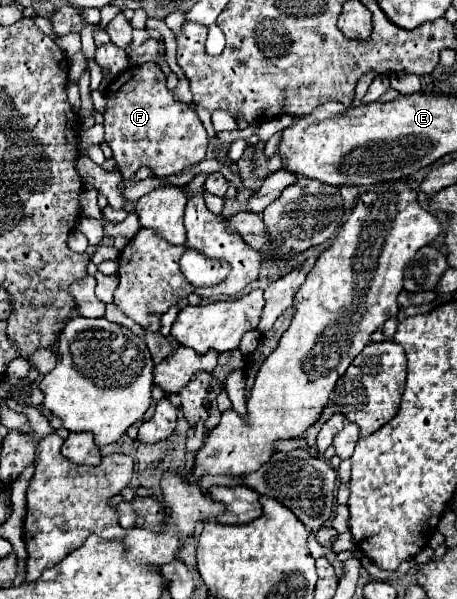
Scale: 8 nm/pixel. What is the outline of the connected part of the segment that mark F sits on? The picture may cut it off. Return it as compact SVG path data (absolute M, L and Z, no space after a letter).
M146 62L130 70L134 70L132 78L120 84L118 90L108 92L108 104L104 110L104 140L112 148L112 158L116 160L116 166L122 172L122 176L128 180L136 174L140 166L150 166L156 176L172 176L180 174L188 166L202 162L206 158L208 134L196 112L192 112L188 104L174 100L174 94L166 88L166 76L160 70L160 66L156 62Z

